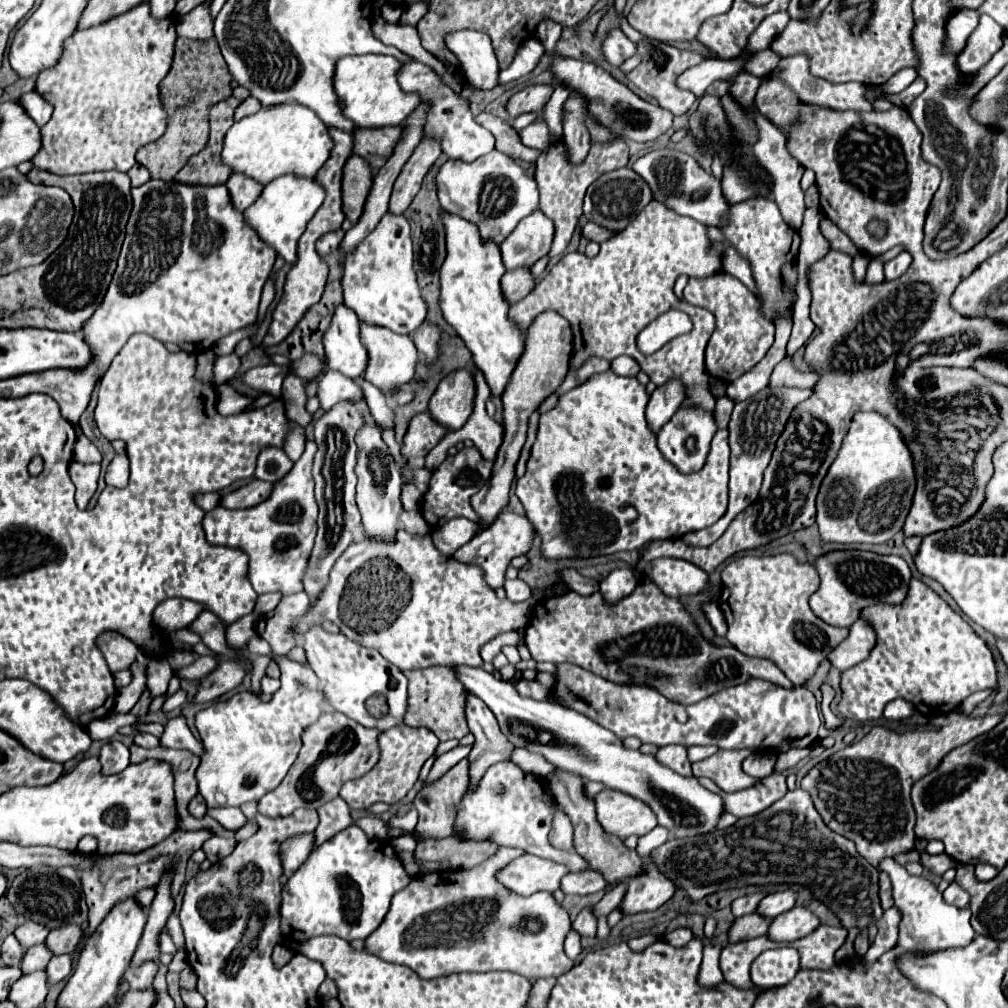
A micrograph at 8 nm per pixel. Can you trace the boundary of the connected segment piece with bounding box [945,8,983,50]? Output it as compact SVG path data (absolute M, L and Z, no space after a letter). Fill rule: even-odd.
M979 8L977 10L961 10L961 12L957 12L957 16L953 16L949 20L949 26L947 26L947 44L945 46L949 46L949 50L951 48L963 50L969 34L977 28L981 14L983 12L979 12Z

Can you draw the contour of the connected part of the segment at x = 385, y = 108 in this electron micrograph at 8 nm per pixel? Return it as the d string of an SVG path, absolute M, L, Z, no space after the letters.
M349 56L341 58L335 68L335 92L339 94L339 102L343 114L351 118L361 128L383 128L383 126L397 126L403 124L405 118L419 106L421 98L415 92L403 92L397 80L397 72L401 70L401 62L393 56Z

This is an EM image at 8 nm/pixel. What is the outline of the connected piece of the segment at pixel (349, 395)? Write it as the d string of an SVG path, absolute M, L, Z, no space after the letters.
M327 370L325 376L319 380L319 400L321 400L321 408L327 412L339 402L363 400L363 392L361 388L357 388L355 380L341 376L341 372Z

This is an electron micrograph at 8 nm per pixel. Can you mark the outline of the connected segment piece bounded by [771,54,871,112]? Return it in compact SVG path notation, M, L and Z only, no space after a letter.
M795 54L795 56L789 56L789 58L783 58L779 62L779 66L771 72L771 76L781 76L789 88L793 88L801 100L805 102L811 102L811 104L819 104L819 106L827 106L827 108L833 108L833 110L871 110L867 98L865 98L865 84L859 82L845 82L845 84L831 84L823 78L817 78L809 72L809 56L805 54Z

